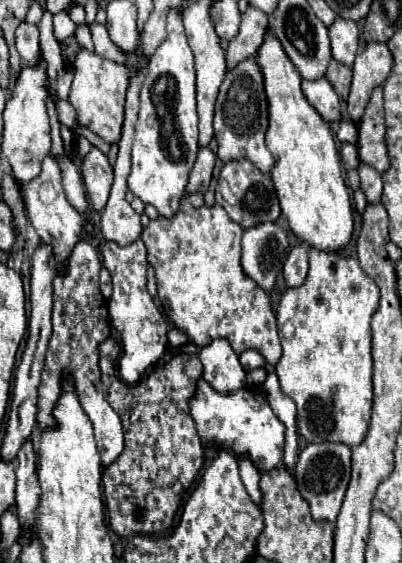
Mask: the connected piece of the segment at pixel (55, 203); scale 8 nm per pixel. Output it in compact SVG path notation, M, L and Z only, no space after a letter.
M47 156L43 160L43 170L37 178L33 178L27 186L25 186L25 206L27 206L27 216L31 220L31 224L35 226L39 238L47 244L53 246L53 260L61 262L65 260L71 250L75 248L75 244L81 238L81 228L83 228L83 220L81 214L69 204L63 186L61 186L61 170L59 164L55 162L53 156Z

